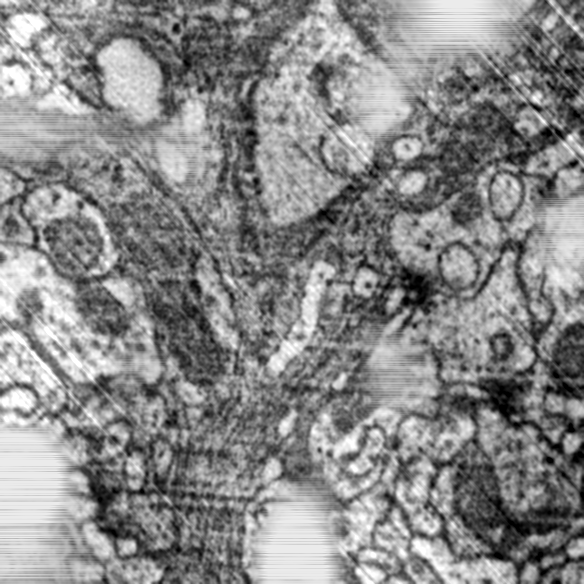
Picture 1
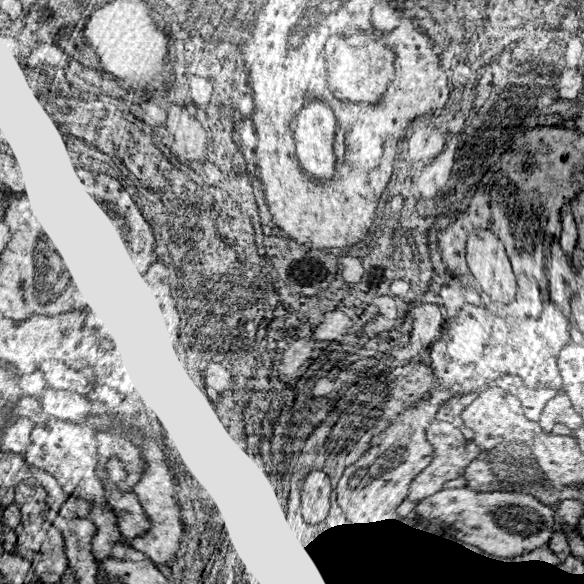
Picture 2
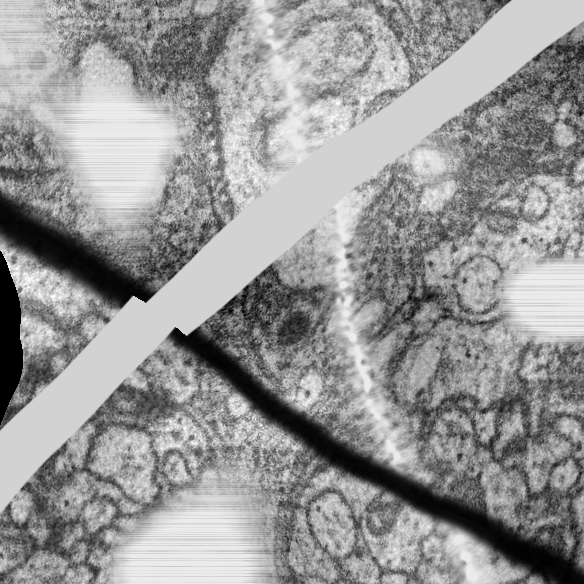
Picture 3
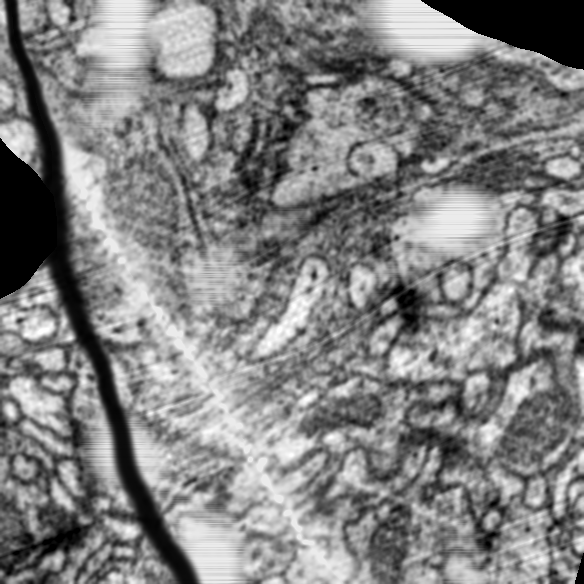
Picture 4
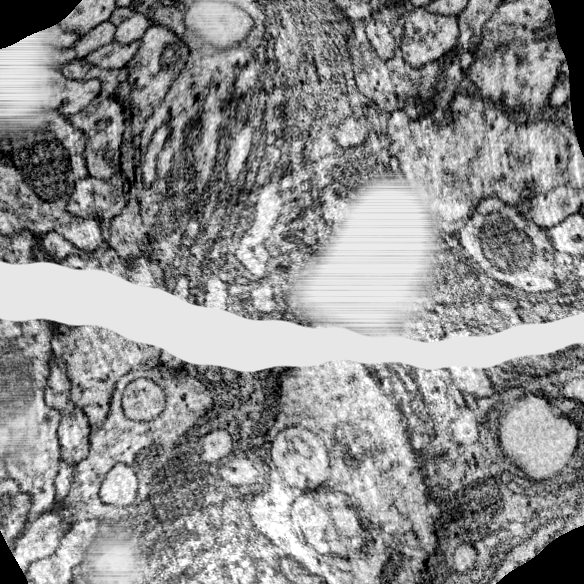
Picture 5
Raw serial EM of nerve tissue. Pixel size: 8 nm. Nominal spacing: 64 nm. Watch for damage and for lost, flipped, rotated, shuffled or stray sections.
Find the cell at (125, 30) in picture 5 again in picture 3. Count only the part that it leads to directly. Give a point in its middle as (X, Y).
(391, 583)

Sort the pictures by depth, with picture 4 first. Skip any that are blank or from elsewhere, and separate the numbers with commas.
4, 1, 5, 3, 2

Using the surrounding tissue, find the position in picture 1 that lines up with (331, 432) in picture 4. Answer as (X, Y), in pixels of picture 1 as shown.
(376, 407)

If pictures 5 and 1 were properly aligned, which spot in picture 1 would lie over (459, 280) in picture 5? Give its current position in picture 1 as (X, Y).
(139, 227)

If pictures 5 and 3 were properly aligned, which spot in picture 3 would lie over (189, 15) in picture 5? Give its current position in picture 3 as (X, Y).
(349, 548)

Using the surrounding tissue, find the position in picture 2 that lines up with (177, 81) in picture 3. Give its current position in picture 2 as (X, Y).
(218, 47)

